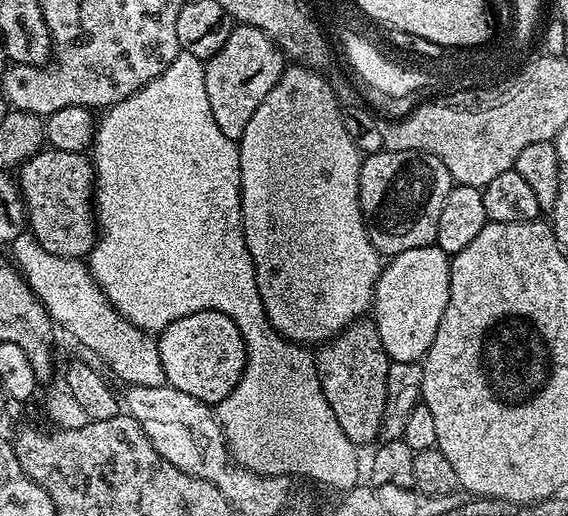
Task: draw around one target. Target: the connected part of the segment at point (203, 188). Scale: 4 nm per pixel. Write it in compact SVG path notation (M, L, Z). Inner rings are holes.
M180 51L174 58L174 62L170 62L170 66L166 66L166 70L162 70L162 74L158 74L158 78L154 78L149 84L144 84L134 94L130 94L130 98L126 98L122 102L113 104L111 108L107 109L99 117L96 126L96 136L92 140L90 149L90 159L93 169L96 173L96 182L94 185L94 207L96 210L96 218L98 221L98 242L92 248L90 253L90 267L92 275L96 277L98 286L106 294L106 298L124 317L130 321L134 326L144 329L149 334L159 334L164 331L166 326L170 326L178 318L194 314L197 310L205 312L206 310L214 310L226 314L232 320L237 322L245 322L244 320L256 320L256 348L254 344L254 355L250 354L246 358L246 366L242 378L238 382L238 386L234 386L234 390L228 397L220 404L215 405L214 411L216 413L217 422L221 424L224 431L225 442L231 452L231 457L241 469L248 469L252 472L262 476L290 476L295 478L304 478L302 476L309 476L312 480L317 480L320 484L329 484L332 488L342 488L341 490L349 490L361 483L360 477L360 460L356 457L358 452L357 445L350 442L350 438L346 438L346 434L342 434L342 426L338 426L338 418L334 418L334 410L330 410L330 406L326 402L326 394L322 394L322 386L318 382L318 374L316 373L316 362L313 353L307 347L301 346L291 340L281 336L279 332L273 328L272 323L268 321L268 311L262 306L262 298L258 294L258 286L256 285L256 271L252 265L252 259L248 253L248 247L244 241L244 225L240 215L240 150L237 141L226 138L226 134L222 134L222 130L218 130L218 122L214 122L214 114L210 114L210 98L206 98L206 74L204 73L204 61L194 58L194 54L186 54Z

